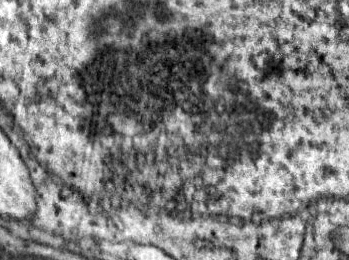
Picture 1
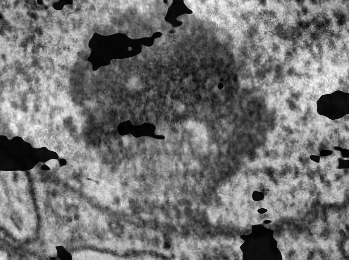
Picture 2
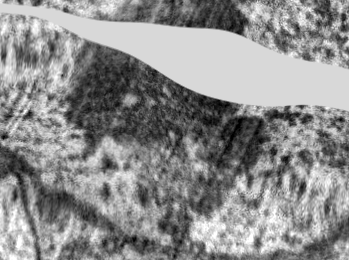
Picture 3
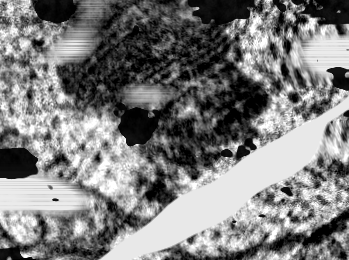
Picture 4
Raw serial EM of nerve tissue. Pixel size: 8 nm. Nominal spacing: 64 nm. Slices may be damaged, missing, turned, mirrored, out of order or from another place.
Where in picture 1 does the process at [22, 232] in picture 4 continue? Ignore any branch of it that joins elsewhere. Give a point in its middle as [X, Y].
[1, 174]

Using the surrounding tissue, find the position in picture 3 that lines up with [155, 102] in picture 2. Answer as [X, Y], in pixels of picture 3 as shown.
[153, 115]

